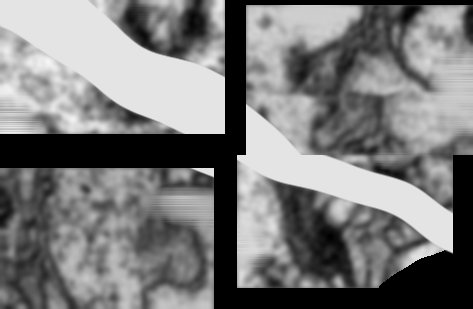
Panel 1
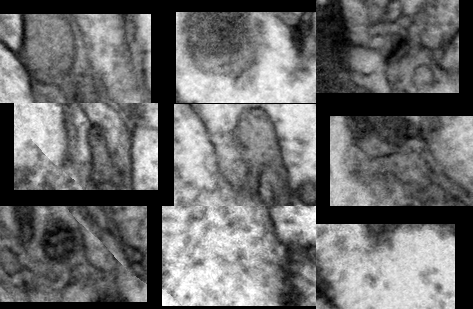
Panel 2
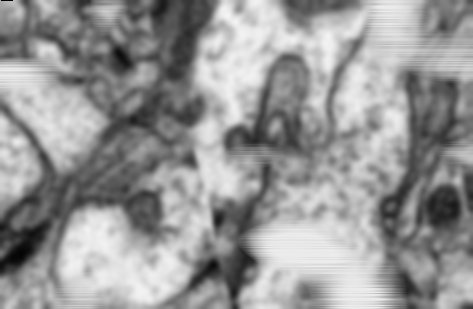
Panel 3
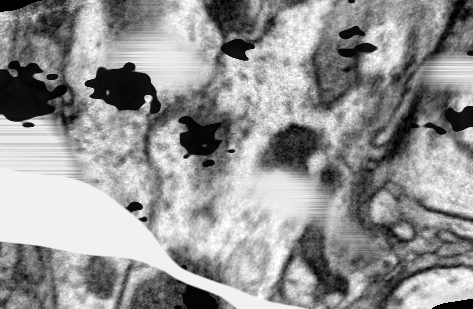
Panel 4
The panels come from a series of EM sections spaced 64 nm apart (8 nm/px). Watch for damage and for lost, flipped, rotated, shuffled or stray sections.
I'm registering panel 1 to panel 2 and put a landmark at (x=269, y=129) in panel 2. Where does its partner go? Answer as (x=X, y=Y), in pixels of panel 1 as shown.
(x=199, y=262)

